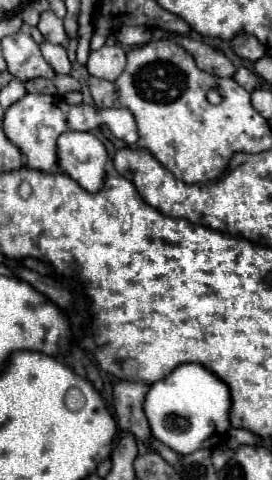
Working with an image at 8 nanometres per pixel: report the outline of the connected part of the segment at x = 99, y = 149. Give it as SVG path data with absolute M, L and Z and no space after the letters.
M67 131L57 139L57 167L77 181L83 189L95 193L103 187L107 151L93 133Z

